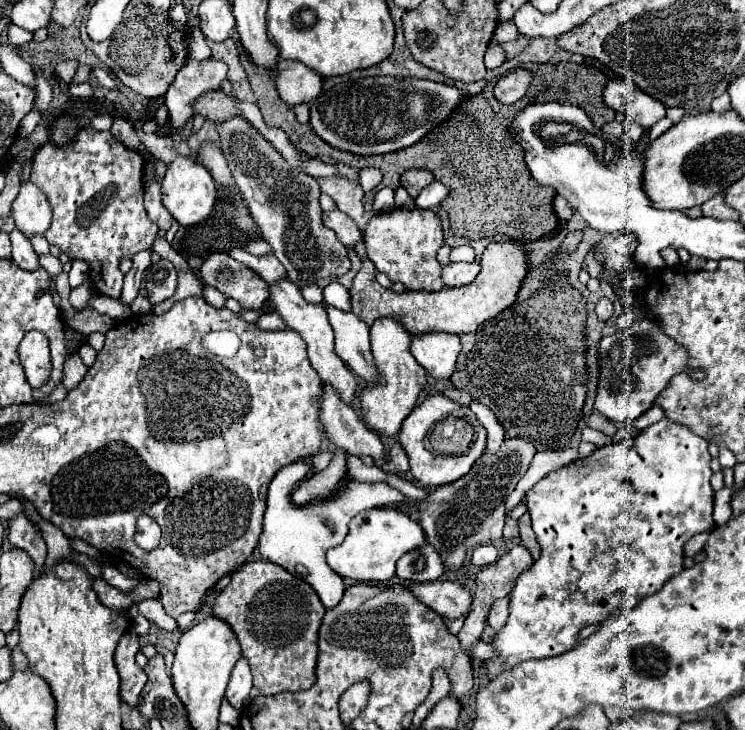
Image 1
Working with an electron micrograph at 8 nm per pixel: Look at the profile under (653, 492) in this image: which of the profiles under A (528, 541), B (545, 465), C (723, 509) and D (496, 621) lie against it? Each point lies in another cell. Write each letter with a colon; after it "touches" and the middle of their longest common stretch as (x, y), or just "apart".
A: touches (535, 535)
B: touches (547, 474)
C: touches (712, 510)
D: touches (507, 617)

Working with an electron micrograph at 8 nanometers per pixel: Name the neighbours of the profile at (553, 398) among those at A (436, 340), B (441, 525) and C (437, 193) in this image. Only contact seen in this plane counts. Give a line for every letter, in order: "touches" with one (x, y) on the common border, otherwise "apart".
A: touches (456, 358)
B: touches (525, 438)
C: apart

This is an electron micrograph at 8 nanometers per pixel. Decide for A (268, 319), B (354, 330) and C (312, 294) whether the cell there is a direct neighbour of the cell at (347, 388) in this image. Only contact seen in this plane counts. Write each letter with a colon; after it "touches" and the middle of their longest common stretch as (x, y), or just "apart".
A: touches (280, 316)
B: touches (334, 341)
C: touches (307, 301)

